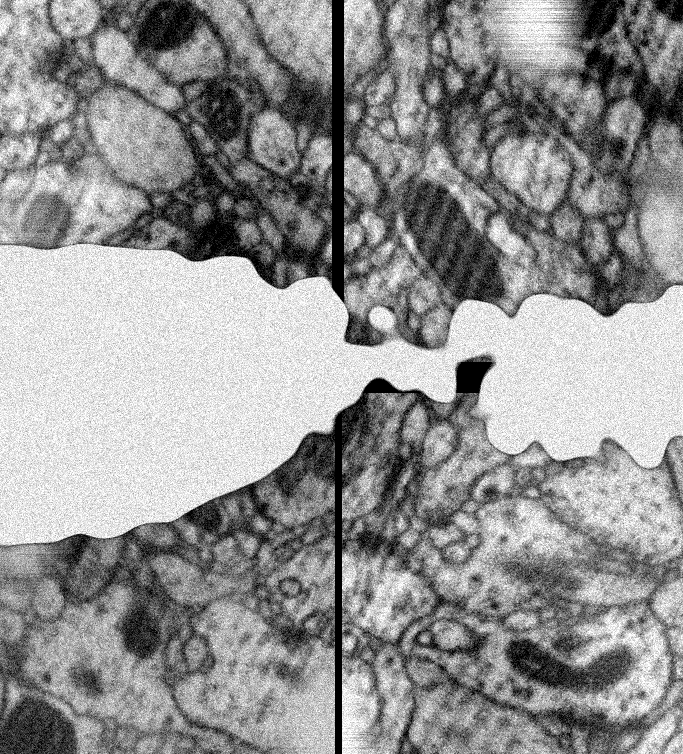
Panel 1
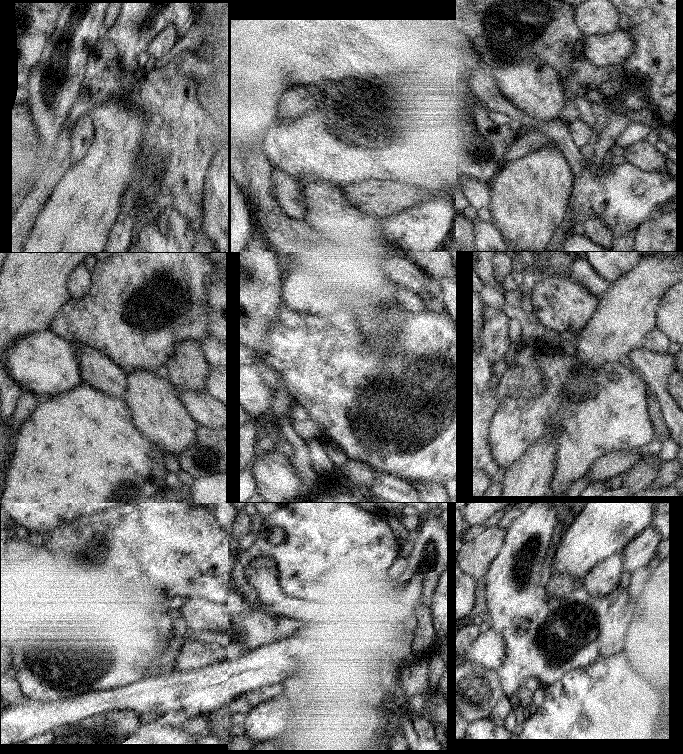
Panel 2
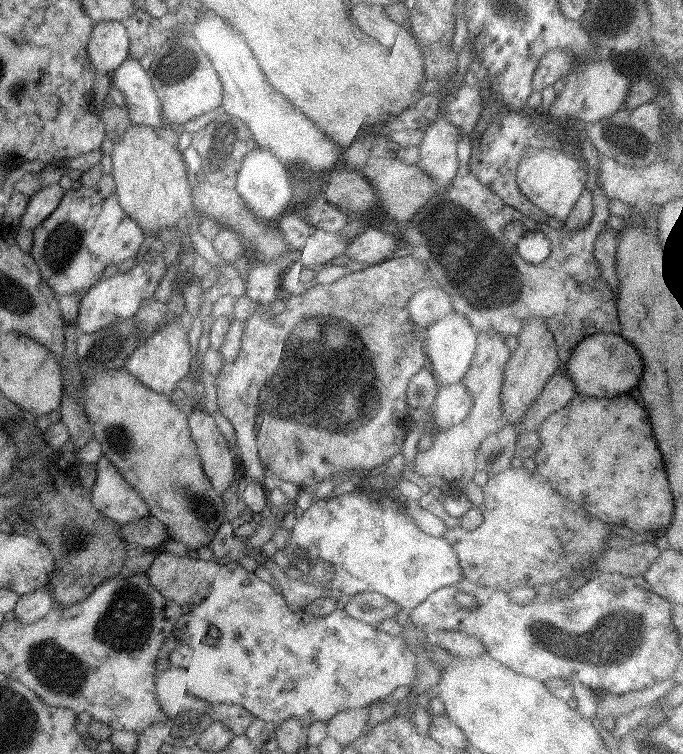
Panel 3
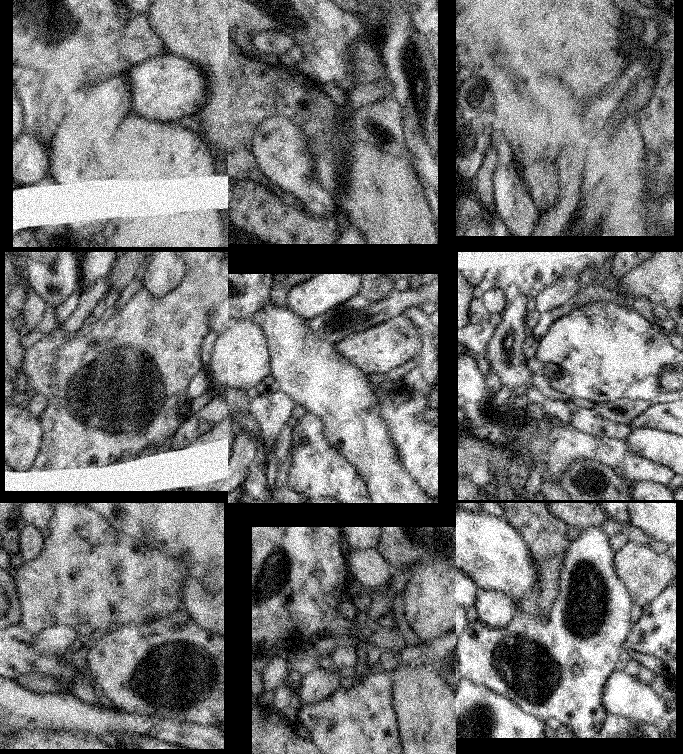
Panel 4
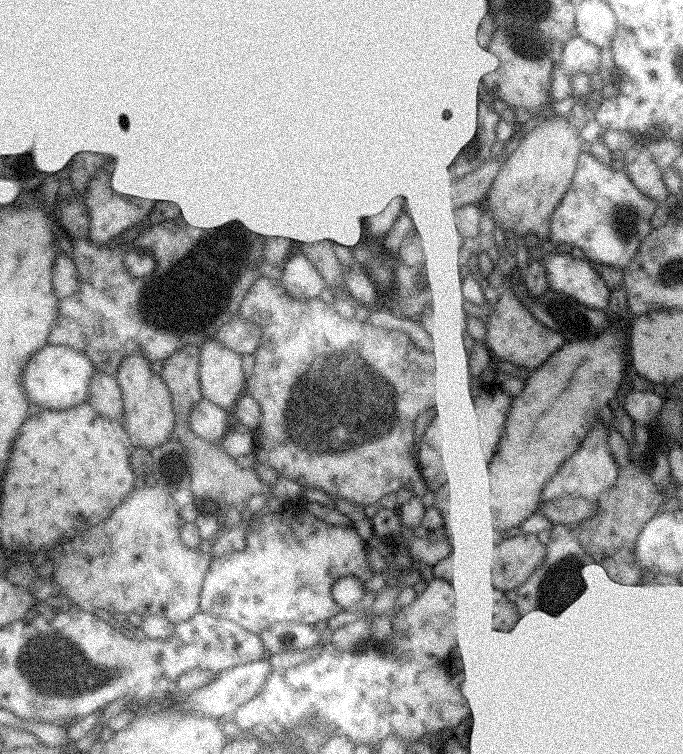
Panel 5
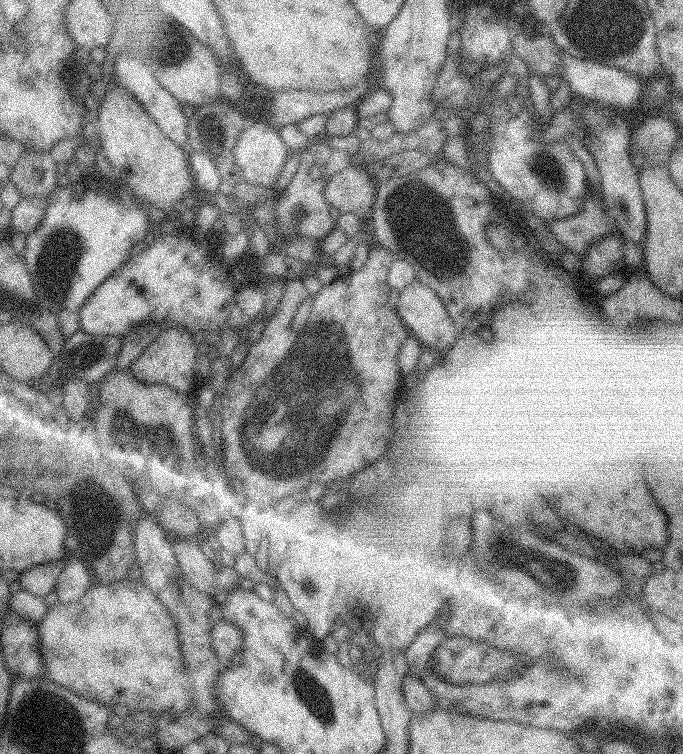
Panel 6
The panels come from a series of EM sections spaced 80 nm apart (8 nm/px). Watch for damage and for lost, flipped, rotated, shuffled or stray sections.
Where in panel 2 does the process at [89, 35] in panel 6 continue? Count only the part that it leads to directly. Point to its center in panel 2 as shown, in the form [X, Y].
[596, 18]

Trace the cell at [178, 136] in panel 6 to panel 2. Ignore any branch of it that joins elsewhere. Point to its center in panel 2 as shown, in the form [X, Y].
[610, 51]

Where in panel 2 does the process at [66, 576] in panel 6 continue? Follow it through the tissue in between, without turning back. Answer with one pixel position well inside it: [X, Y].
[604, 577]

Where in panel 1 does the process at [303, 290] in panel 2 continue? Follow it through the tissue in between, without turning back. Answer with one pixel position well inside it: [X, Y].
[376, 230]

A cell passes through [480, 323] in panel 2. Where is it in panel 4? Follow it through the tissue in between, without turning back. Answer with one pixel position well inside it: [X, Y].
[89, 299]

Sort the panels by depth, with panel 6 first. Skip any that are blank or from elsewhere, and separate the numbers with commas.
6, 1, 3, 5, 4, 2

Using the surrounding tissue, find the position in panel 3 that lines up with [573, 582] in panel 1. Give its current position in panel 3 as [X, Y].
[570, 553]

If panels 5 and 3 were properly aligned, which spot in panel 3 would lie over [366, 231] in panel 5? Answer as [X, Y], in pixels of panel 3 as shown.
[282, 232]

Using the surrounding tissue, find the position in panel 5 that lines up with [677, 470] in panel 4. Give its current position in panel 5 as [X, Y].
[229, 709]

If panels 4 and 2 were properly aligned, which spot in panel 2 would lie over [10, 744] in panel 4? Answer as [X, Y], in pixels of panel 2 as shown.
[216, 730]

